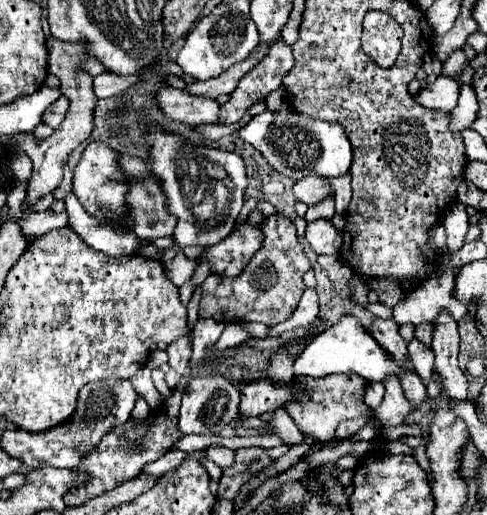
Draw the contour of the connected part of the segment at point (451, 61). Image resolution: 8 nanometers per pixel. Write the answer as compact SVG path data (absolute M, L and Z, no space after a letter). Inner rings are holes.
M455 50L443 64L443 74L457 78L461 74L461 70L467 66L467 58L463 54L463 50Z

